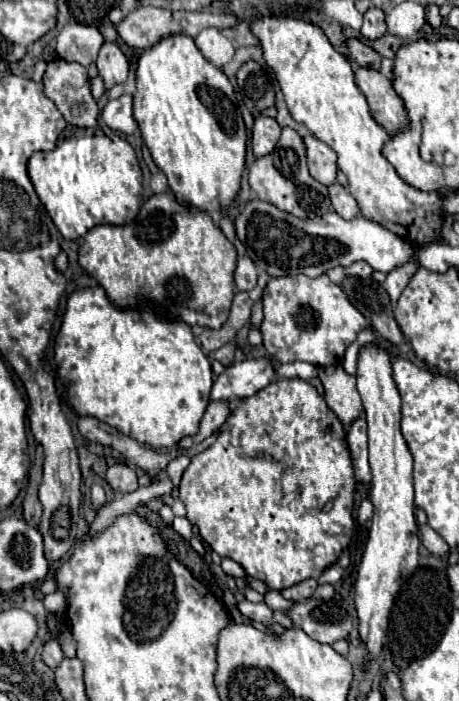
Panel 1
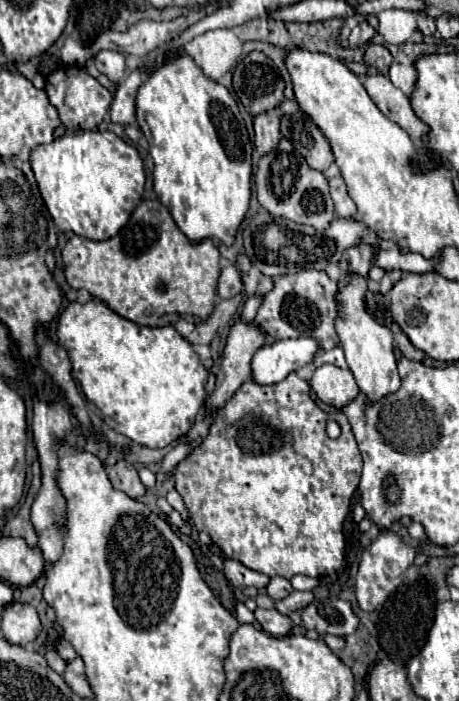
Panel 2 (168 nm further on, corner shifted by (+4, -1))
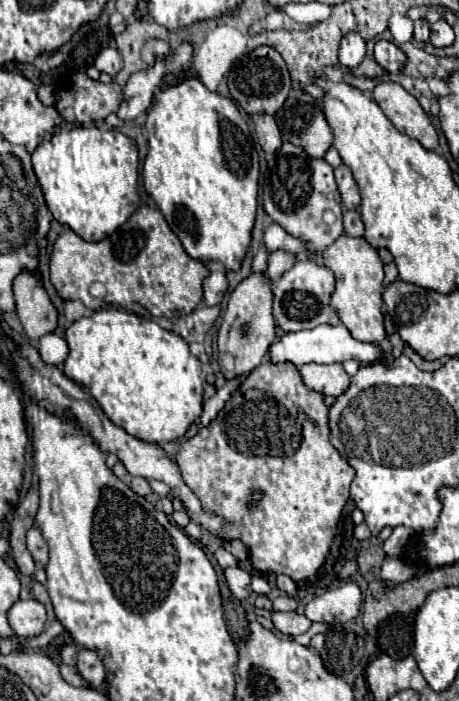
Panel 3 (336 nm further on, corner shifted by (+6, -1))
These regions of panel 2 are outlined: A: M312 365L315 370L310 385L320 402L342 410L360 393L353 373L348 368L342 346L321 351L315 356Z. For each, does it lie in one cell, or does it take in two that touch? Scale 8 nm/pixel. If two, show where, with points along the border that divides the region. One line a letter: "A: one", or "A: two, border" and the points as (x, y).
A: two, border (315, 368), (327, 362), (347, 368)

